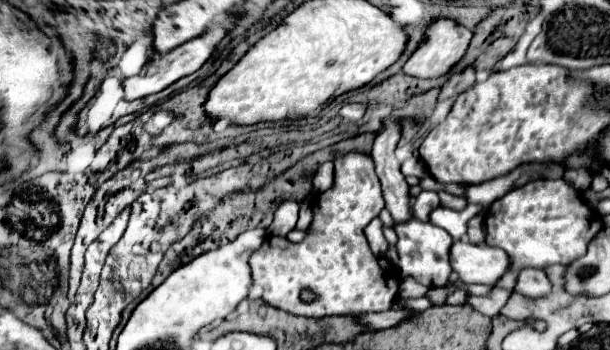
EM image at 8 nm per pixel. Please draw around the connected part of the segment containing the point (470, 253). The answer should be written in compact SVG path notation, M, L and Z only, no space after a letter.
M456 241L450 249L450 265L466 285L494 285L508 271L510 259L502 249L488 247L486 243L472 245L468 241Z

